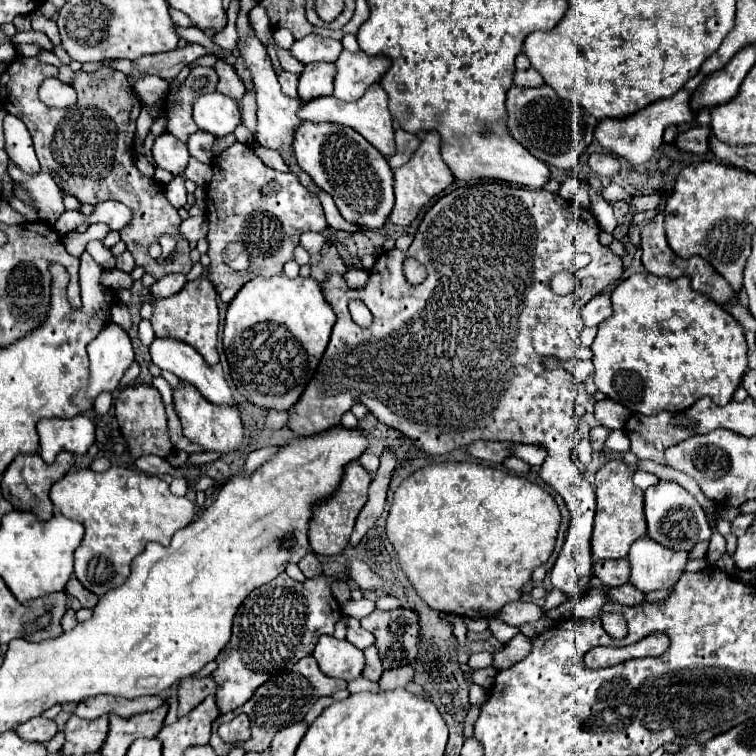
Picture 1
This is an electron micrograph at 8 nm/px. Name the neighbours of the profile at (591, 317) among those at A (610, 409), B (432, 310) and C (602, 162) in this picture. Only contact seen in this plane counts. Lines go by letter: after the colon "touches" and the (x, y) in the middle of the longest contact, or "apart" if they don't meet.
A: apart
B: touches (583, 305)
C: apart

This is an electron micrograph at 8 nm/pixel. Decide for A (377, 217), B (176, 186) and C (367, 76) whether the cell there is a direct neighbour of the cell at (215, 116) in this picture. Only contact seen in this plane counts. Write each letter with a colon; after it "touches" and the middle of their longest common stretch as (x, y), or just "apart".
A: apart
B: apart
C: apart

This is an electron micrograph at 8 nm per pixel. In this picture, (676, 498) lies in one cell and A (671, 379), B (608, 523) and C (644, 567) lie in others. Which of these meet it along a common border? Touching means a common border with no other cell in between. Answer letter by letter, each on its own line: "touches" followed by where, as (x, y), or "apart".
A: apart
B: touches (644, 513)
C: touches (665, 545)

